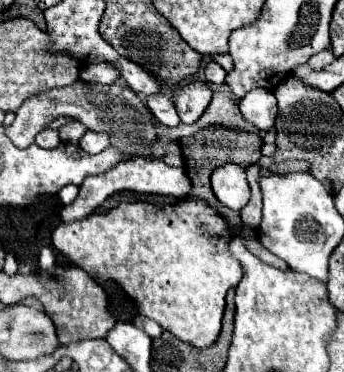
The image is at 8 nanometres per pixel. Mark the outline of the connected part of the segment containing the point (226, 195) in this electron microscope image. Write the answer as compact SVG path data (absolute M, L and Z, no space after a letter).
M227 163L215 169L211 175L211 185L217 199L233 211L241 211L251 197L249 183L245 179L245 169L235 163Z

